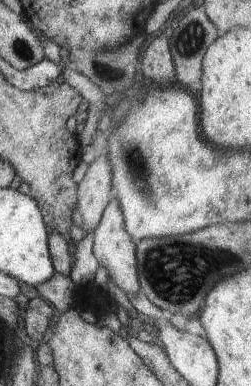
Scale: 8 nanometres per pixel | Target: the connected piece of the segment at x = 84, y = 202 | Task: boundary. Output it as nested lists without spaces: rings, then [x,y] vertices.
[[[106,152],[88,163],[83,178],[77,184],[76,208],[82,216],[85,231],[94,230],[102,211],[112,199],[111,162]]]

